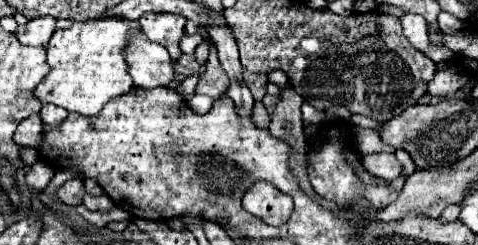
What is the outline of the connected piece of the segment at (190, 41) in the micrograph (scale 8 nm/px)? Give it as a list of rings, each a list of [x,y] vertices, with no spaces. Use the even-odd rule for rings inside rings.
[[[192,34],[192,36],[184,36],[182,40],[180,40],[180,48],[182,48],[182,52],[184,54],[194,54],[194,50],[196,50],[196,46],[198,44],[202,44],[202,34]]]

